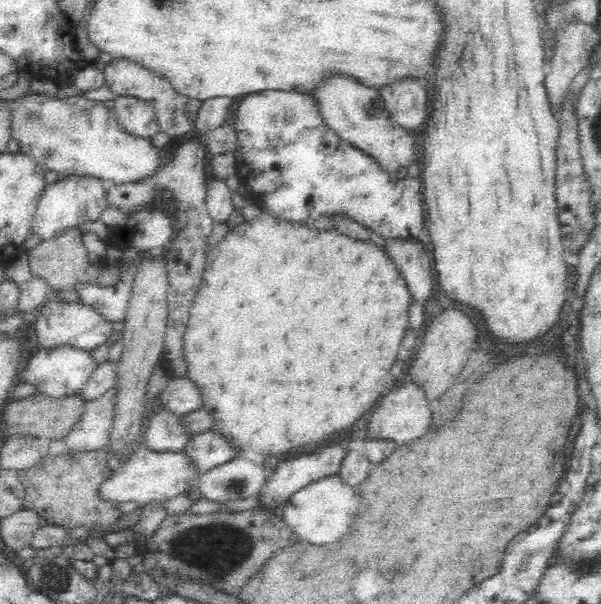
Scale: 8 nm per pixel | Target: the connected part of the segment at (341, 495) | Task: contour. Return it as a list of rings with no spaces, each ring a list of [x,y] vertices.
[[[339,473],[318,478],[307,486],[288,496],[278,509],[283,523],[292,532],[296,541],[304,544],[328,544],[338,540],[352,524],[358,512],[358,498],[354,488],[349,486]]]

